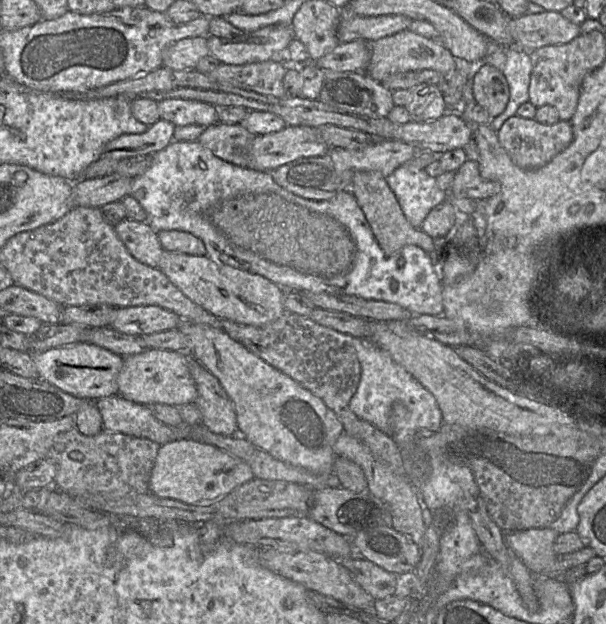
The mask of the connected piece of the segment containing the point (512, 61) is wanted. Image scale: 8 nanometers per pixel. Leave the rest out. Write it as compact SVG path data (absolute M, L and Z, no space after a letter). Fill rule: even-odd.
M490 41L484 61L499 69L507 79L510 97L505 110L491 119L489 125L498 132L503 123L517 115L519 106L529 101L532 65L530 51L516 46L504 46Z

